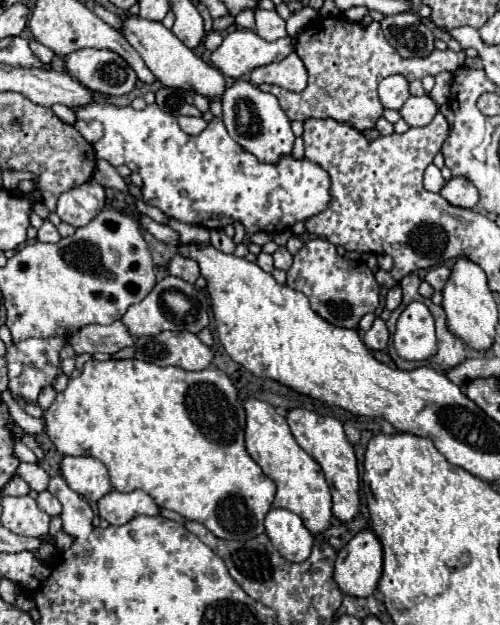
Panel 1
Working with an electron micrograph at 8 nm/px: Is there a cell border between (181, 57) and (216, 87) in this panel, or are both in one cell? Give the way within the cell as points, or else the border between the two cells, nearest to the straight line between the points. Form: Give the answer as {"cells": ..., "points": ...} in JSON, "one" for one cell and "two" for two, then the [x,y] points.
{"cells":"one","points":[[196,76]]}

